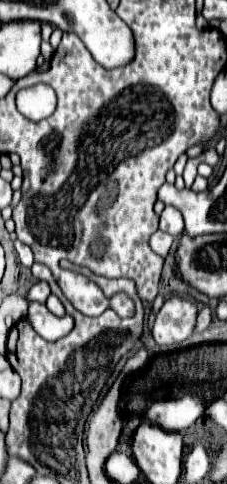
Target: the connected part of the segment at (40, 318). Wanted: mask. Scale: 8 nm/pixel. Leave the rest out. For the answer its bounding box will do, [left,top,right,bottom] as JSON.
[27,301,73,341]

